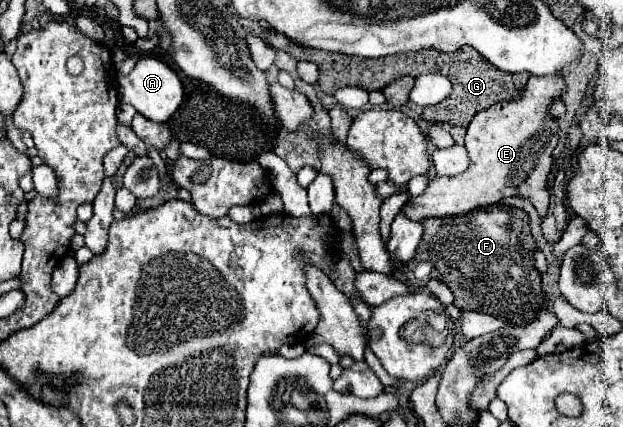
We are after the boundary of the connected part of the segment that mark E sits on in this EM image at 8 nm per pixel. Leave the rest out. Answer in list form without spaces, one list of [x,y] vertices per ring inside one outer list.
[[[530,76],[522,96],[514,102],[500,102],[476,114],[468,126],[464,146],[470,154],[470,166],[458,176],[436,176],[428,188],[408,200],[402,214],[410,220],[462,216],[482,206],[498,204],[506,196],[522,196],[532,200],[540,216],[548,212],[548,180],[552,174],[552,150],[558,142],[558,124],[548,114],[554,98],[566,90],[562,78]]]

